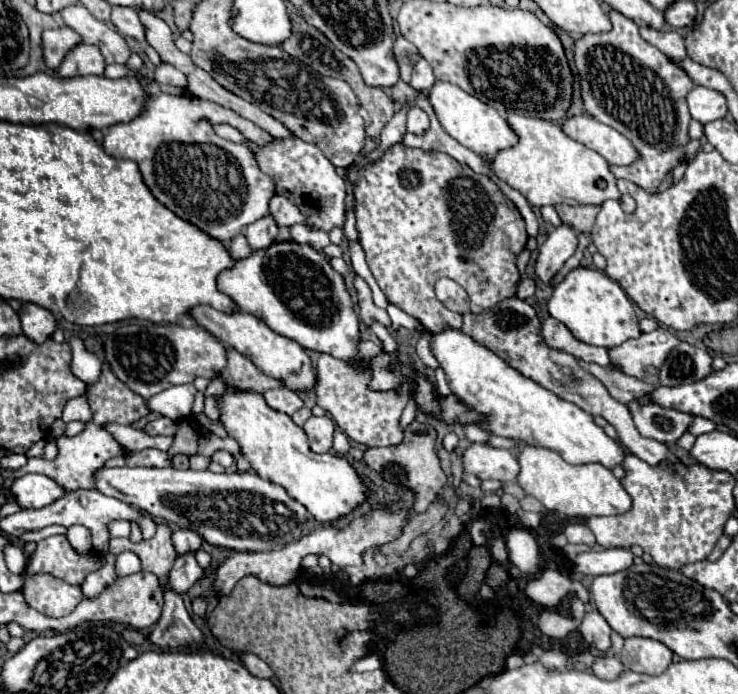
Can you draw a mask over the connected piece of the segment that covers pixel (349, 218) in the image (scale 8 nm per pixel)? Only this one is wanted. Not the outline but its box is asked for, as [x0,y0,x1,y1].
[344,202,358,240]

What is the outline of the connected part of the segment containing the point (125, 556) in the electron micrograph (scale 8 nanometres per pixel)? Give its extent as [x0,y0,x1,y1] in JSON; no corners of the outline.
[116,550,142,577]

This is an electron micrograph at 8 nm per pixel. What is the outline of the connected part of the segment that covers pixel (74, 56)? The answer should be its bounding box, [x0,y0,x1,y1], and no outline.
[58,42,106,76]

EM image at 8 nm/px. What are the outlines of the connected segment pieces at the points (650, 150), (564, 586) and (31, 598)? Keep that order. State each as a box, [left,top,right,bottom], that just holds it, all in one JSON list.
[[574,12,694,192],[526,570,588,606],[22,572,84,618]]

